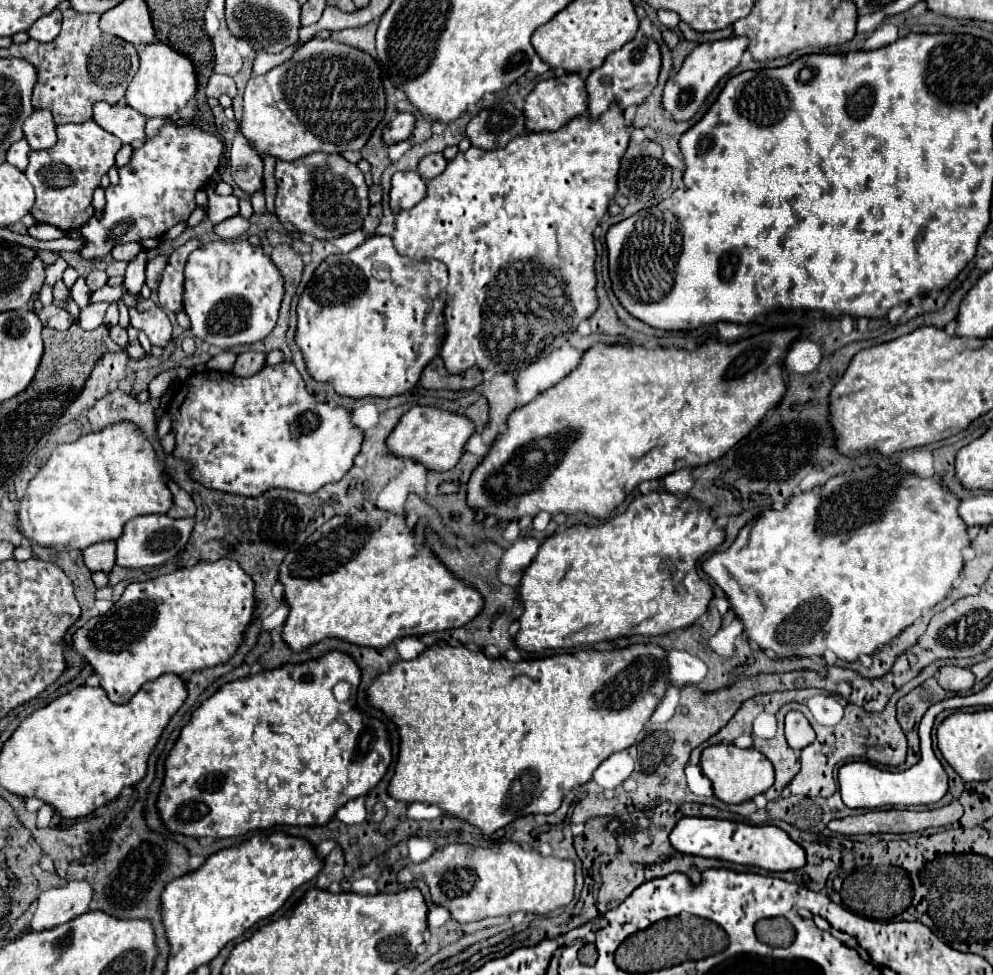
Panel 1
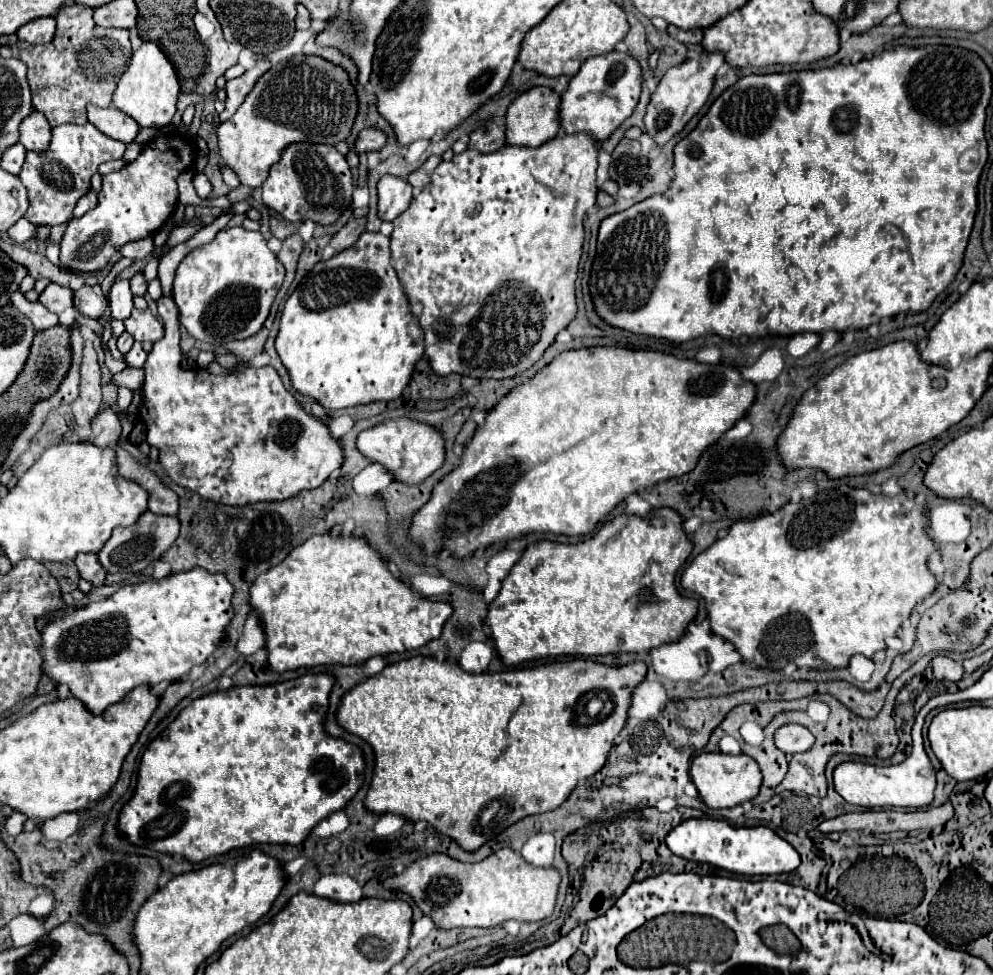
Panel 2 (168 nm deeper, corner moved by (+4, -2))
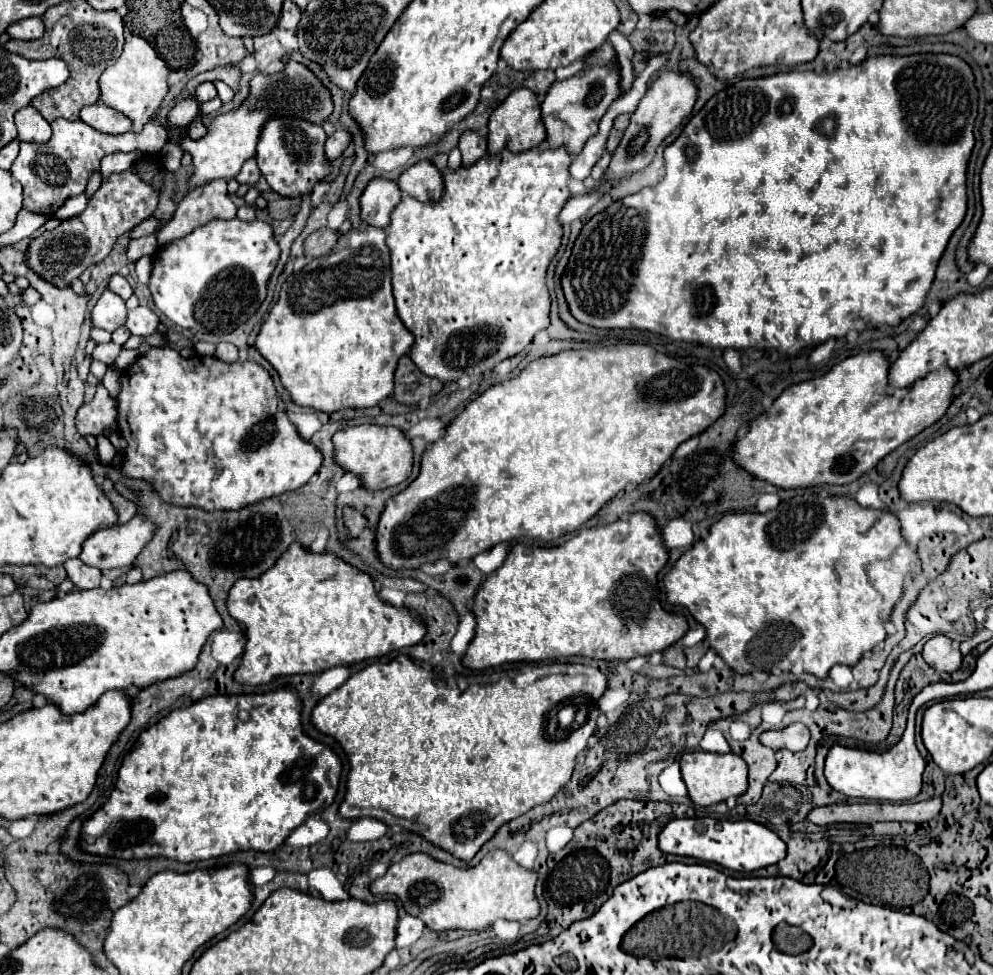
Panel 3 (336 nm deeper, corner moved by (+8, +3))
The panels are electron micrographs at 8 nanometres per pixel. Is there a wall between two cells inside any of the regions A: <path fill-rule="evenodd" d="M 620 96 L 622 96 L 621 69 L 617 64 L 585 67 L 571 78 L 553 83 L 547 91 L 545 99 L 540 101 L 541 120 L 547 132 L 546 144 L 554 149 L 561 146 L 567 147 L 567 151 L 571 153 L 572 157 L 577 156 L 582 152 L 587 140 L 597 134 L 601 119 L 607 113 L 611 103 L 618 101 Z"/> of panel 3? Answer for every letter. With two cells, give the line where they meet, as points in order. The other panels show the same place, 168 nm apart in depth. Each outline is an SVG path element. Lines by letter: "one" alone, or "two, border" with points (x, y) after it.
A: one

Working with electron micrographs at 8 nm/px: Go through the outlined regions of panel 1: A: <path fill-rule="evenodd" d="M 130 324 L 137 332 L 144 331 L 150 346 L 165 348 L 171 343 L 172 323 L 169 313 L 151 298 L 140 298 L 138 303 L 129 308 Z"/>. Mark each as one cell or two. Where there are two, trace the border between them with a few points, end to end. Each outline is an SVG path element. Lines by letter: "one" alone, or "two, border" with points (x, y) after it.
A: one

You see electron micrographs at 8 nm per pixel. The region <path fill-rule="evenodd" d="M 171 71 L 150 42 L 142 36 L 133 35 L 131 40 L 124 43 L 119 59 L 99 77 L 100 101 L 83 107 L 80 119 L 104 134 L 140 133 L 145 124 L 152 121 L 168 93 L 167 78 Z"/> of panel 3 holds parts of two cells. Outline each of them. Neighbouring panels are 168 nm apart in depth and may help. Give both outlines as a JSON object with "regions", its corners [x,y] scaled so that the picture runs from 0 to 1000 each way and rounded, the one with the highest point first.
{"regions":[[[[134,36],[132,41],[125,44],[120,61],[113,68],[109,68],[100,79],[100,105],[131,121],[134,136],[141,136],[146,127],[153,124],[169,95],[168,80],[172,73],[151,43],[143,37]]],[[[101,105],[84,110],[81,113],[81,122],[105,137],[119,138],[133,134],[131,121]]]]}

